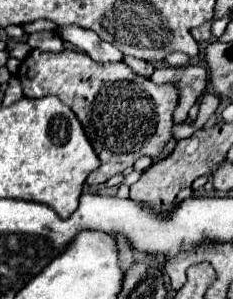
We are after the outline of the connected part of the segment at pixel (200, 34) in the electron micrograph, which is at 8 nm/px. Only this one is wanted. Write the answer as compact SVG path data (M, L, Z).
M202 23L202 25L194 27L190 33L192 33L192 37L194 37L196 41L212 41L212 39L214 39L212 33L210 33L210 23Z

